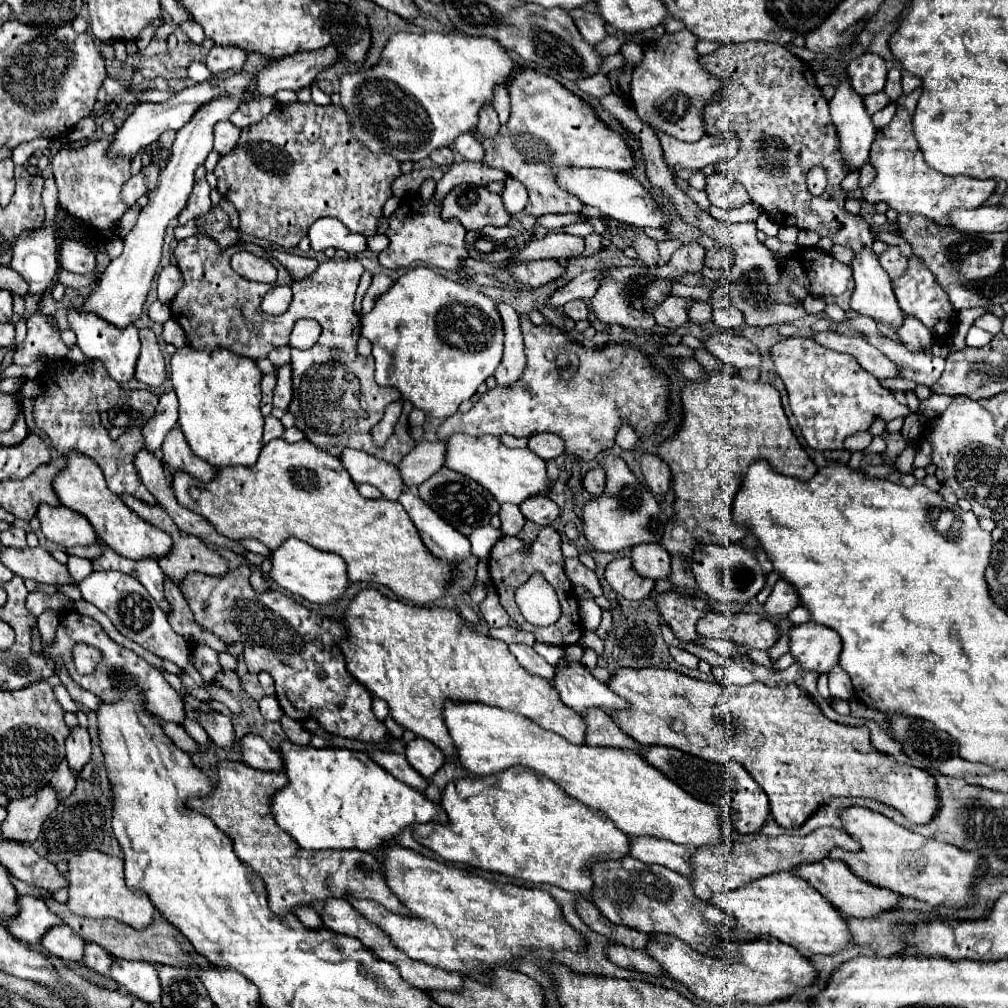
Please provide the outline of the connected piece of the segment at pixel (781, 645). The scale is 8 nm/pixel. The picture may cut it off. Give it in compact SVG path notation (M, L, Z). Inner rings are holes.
M787 634L779 638L779 642L769 650L769 654L771 654L771 660L775 662L775 660L777 660L781 654L785 654L785 652L789 652L789 636L787 636Z

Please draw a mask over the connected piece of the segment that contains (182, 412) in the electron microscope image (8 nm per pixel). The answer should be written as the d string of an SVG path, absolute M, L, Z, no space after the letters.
M181 348L171 358L171 382L179 398L179 428L195 456L203 458L215 468L227 466L253 466L263 448L263 414L261 414L261 382L263 372L251 358L233 354L231 350L195 352Z

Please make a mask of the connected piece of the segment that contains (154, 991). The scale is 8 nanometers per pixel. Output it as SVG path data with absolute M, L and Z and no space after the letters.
M115 960L115 964L111 966L111 978L143 1002L153 1004L161 998L159 974L153 964Z

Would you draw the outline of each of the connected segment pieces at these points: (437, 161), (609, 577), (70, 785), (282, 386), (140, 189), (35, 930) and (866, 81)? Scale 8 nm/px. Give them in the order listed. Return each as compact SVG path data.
M437 148L435 152L431 152L431 156L429 156L429 158L433 160L433 164L435 164L435 166L447 168L447 166L451 166L451 164L453 164L455 154L453 154L453 150L451 150L451 148Z
M629 556L615 558L607 564L605 580L611 584L611 588L621 594L627 600L641 600L647 598L653 590L653 580L647 580L639 576L629 562Z
M65 760L59 764L57 772L53 774L51 786L55 788L55 792L59 796L59 802L63 802L75 790L75 778L73 778L73 772L69 772L69 766L67 766Z
M279 366L273 406L287 410L289 402L291 402L291 366Z
M139 172L139 174L131 176L129 182L125 182L125 186L123 186L123 200L127 204L135 204L135 200L139 196L143 196L143 194L147 194L147 184L145 184L143 172Z
M21 896L19 898L19 916L13 918L7 924L7 930L17 938L23 940L25 944L35 944L39 942L47 930L53 926L61 926L61 918L55 916L43 898L35 896Z
M861 54L850 62L847 71L855 92L861 96L875 94L885 88L887 64L877 54Z

